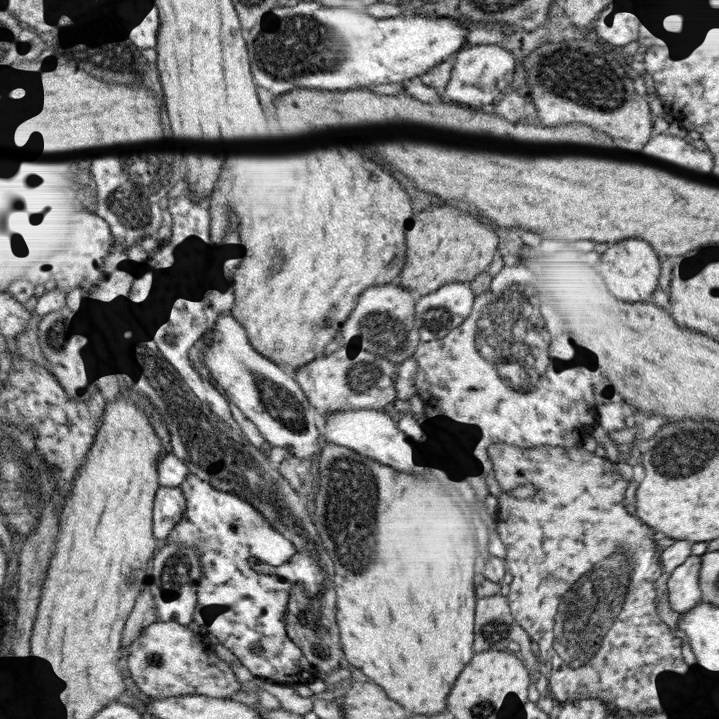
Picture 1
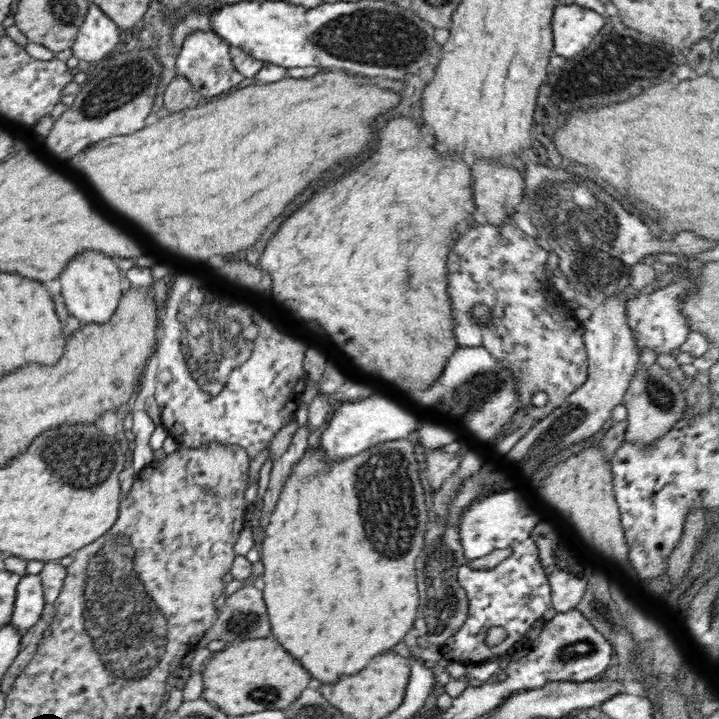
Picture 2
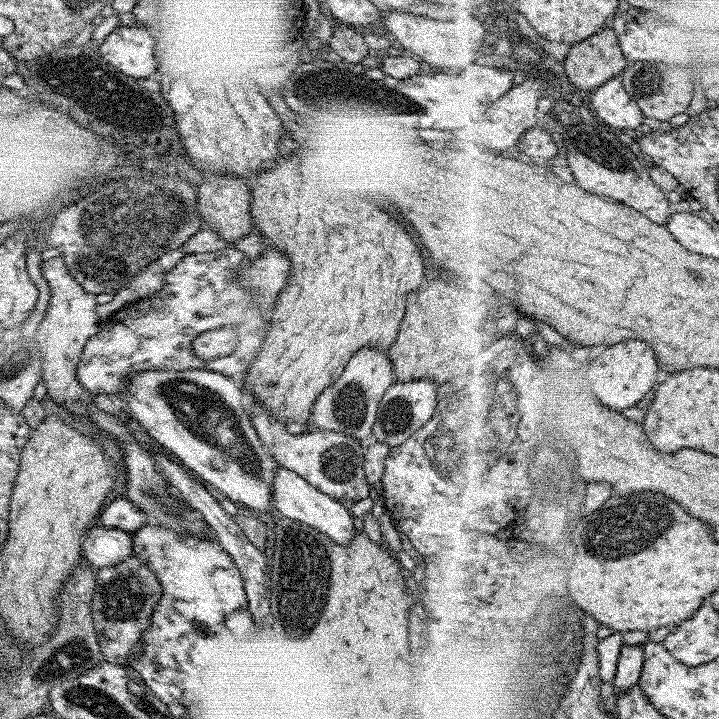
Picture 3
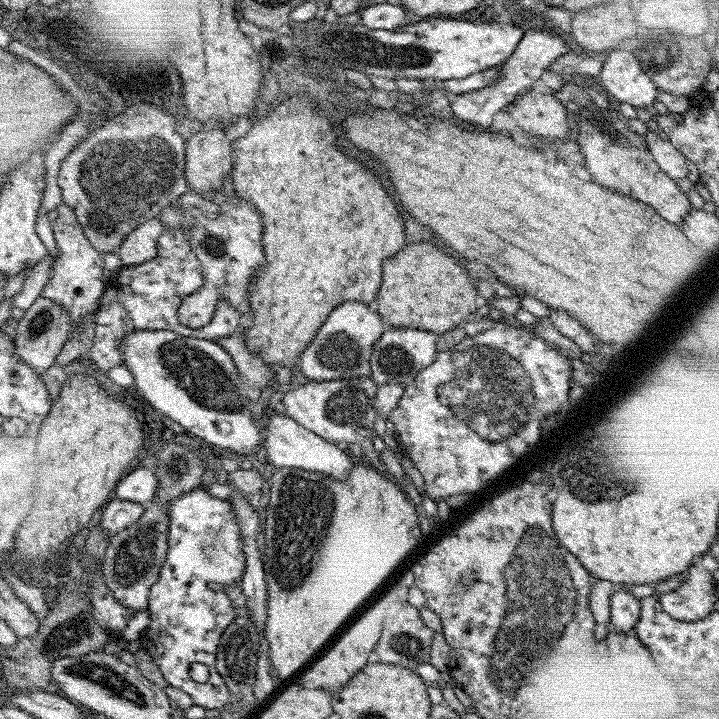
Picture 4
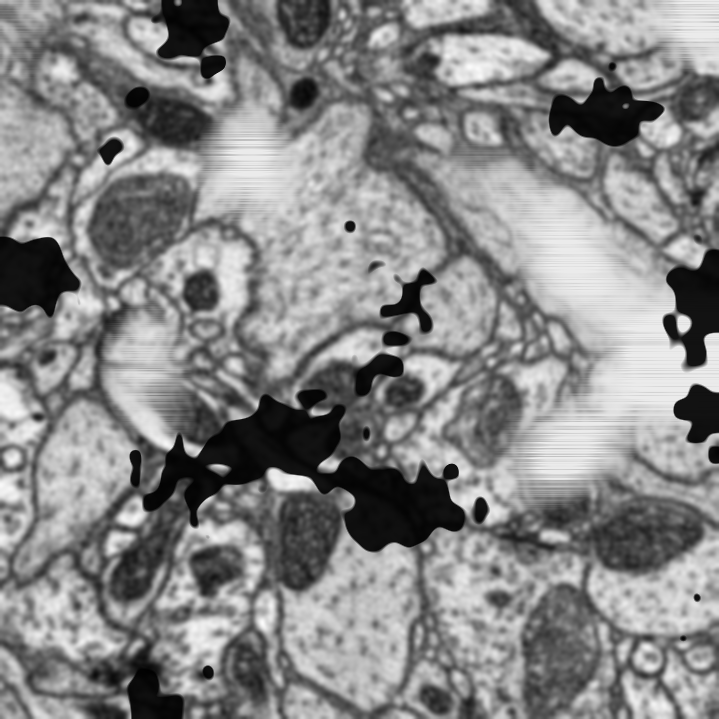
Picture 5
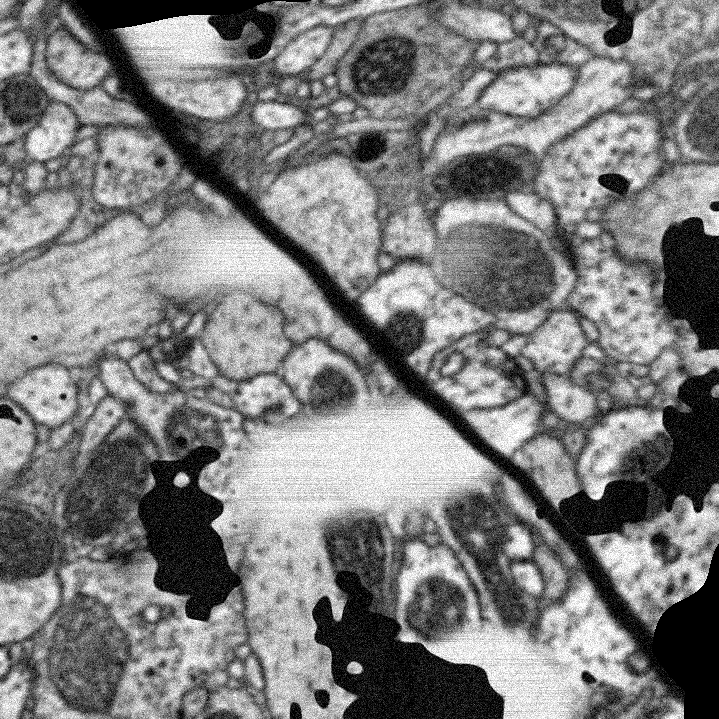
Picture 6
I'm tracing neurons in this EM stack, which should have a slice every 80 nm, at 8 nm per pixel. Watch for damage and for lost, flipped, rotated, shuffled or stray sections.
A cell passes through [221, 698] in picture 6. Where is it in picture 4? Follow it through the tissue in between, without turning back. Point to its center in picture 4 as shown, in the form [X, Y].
[407, 641]

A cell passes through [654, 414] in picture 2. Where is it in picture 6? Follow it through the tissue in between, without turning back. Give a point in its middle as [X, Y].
[573, 404]

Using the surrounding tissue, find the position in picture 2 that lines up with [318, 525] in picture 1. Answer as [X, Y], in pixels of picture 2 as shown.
[422, 520]

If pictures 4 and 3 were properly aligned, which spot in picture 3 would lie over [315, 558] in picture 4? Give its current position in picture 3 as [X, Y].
[319, 604]

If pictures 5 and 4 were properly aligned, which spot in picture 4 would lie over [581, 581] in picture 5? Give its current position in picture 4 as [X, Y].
[552, 516]

